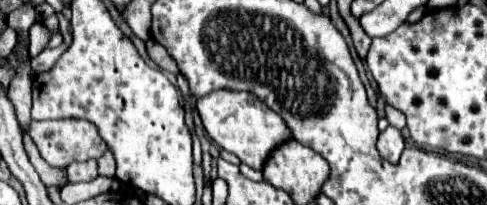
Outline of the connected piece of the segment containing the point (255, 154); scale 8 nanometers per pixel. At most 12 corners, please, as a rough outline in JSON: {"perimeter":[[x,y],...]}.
{"perimeter":[[214,90],[196,100],[210,138],[262,170],[292,138],[254,94]]}

